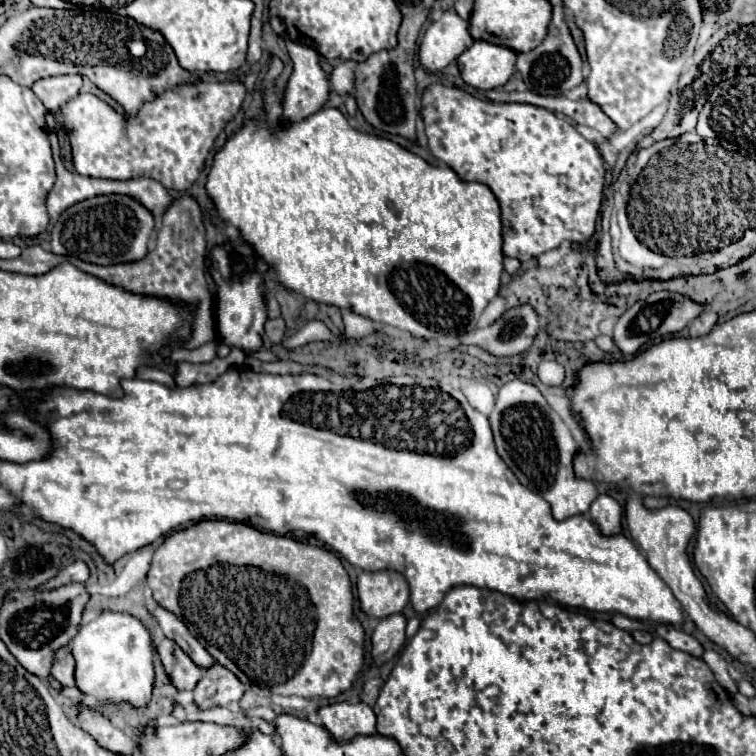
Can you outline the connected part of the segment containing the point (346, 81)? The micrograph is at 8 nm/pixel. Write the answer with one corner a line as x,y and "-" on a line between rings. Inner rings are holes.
341,62
333,68
329,74
329,82
337,94
351,94
353,92
353,86
355,86
353,70
355,70
355,62

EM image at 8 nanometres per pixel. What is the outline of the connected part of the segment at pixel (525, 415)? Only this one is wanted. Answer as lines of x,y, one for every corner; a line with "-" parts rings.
521,380
507,382
497,394
489,422
497,454
525,488
541,494
551,504
553,518
565,520
575,514
587,514
591,502
597,498
597,488
589,480
575,480
573,454
577,452
577,442
573,432
533,384

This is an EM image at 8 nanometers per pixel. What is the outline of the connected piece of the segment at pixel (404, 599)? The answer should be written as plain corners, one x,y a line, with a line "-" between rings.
361,572
357,578
359,608
369,618
399,614
409,602
409,588
397,572

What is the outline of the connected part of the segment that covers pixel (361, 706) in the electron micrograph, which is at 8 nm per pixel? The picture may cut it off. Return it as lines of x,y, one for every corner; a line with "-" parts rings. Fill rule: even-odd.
337,702
319,708
317,714
335,742
349,742
355,736
375,734
375,714
365,702

